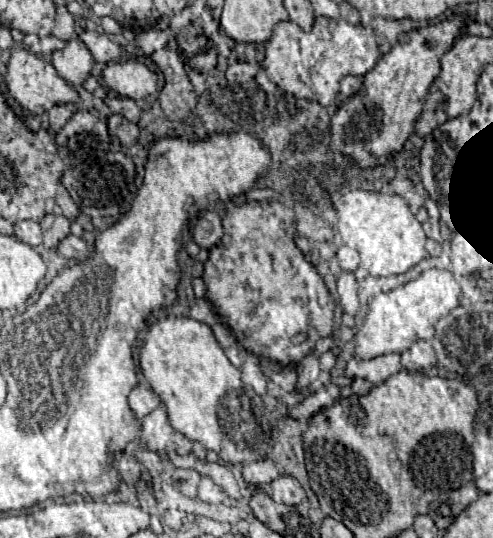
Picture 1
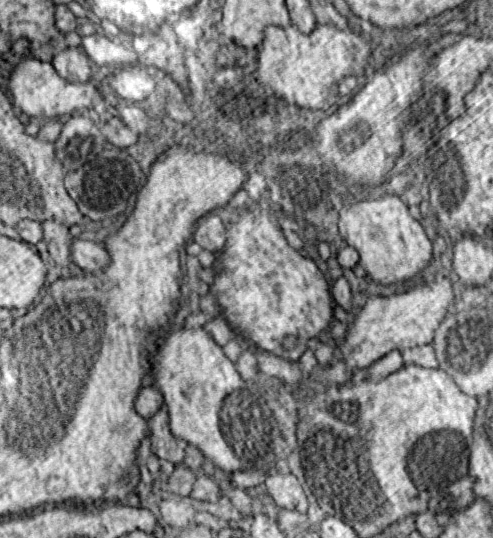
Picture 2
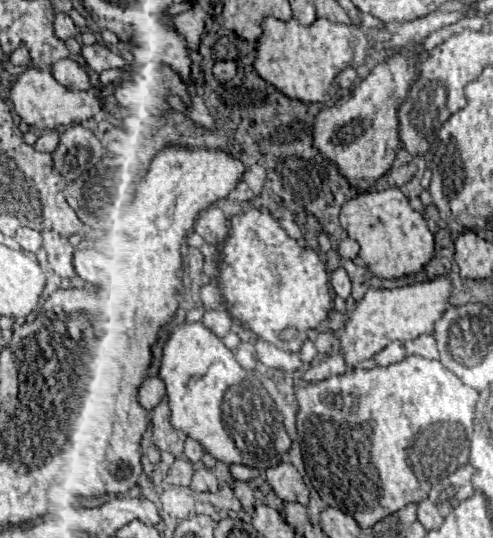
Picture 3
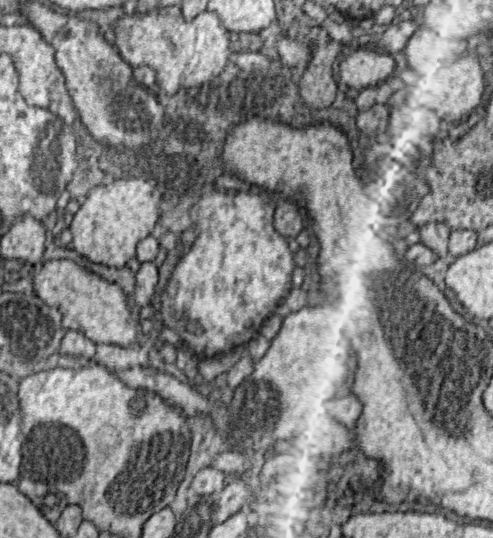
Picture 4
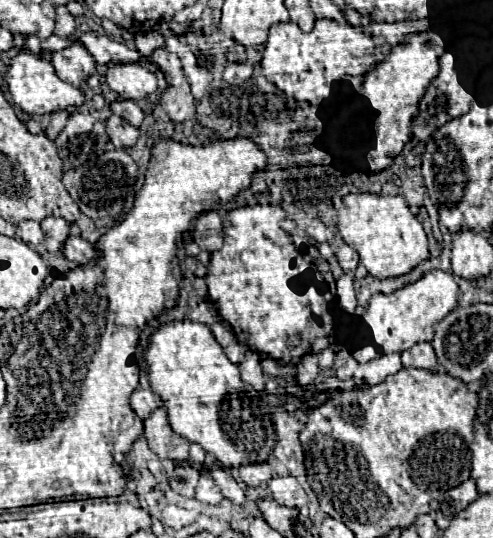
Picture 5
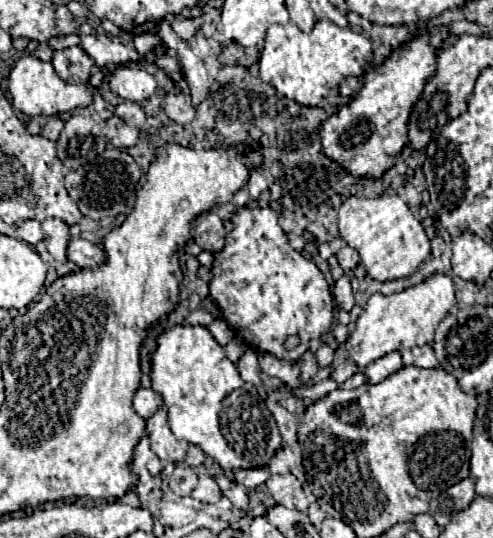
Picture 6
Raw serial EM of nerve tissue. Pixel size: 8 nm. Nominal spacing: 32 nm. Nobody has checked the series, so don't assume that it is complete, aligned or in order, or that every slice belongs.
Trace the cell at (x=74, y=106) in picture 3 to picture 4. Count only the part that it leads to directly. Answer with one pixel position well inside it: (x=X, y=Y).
(x=457, y=90)

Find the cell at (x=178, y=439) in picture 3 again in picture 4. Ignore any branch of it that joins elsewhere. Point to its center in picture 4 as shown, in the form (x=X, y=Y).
(x=330, y=438)

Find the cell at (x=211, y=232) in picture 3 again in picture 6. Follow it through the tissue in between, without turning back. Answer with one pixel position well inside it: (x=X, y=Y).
(x=210, y=233)

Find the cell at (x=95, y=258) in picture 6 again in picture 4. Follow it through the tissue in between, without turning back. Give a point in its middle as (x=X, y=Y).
(x=420, y=253)

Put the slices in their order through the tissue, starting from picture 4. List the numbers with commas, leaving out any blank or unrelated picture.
4, 1, 5, 6, 2, 3

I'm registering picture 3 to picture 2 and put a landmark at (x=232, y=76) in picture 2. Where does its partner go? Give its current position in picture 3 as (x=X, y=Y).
(x=233, y=67)

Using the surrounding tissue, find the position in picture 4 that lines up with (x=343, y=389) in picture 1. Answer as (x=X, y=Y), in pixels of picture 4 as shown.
(x=152, y=380)

